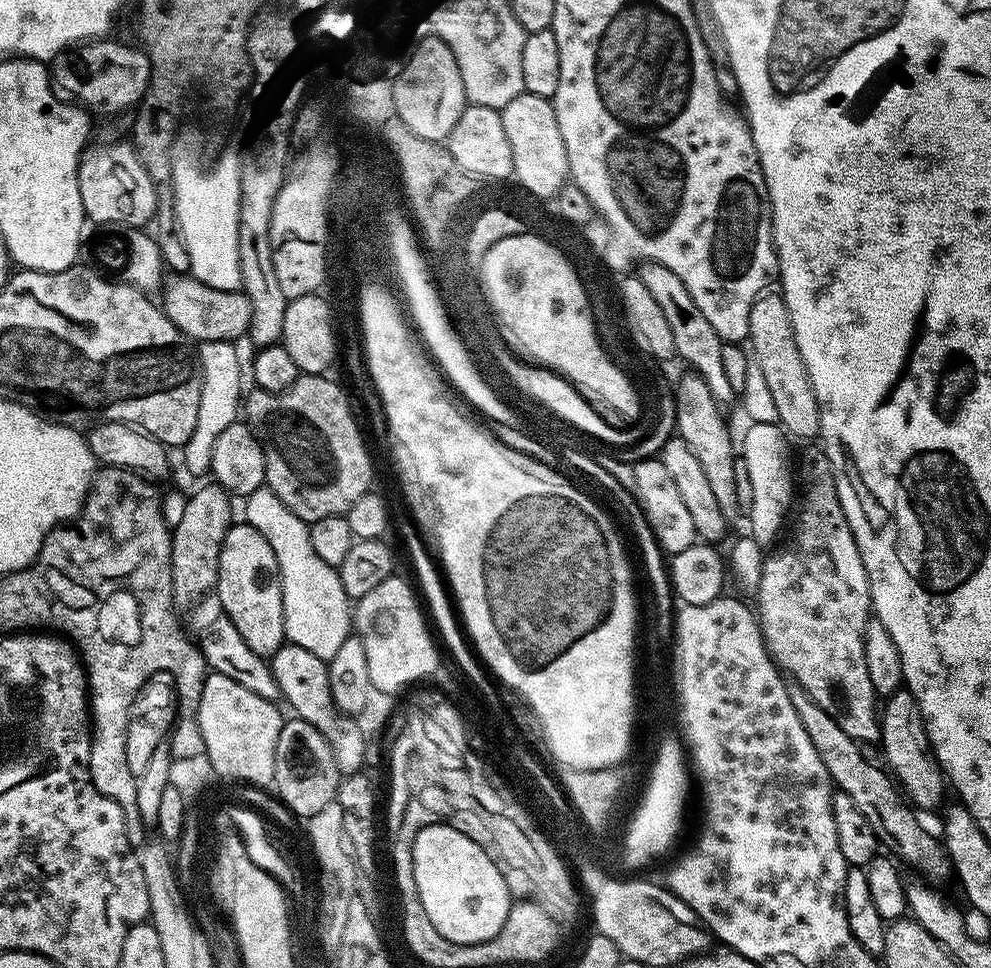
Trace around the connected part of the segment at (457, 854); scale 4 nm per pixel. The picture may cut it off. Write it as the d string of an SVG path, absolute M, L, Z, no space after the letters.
M448 822L428 824L414 836L414 882L418 886L418 898L422 898L422 910L434 922L434 930L455 944L493 940L502 930L514 903L495 859L488 857L478 844Z

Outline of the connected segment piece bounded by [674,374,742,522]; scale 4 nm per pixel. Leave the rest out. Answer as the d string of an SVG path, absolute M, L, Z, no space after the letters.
M684 374L674 390L676 402L675 431L694 450L699 464L702 465L710 487L717 498L722 514L730 522L735 521L735 516L742 512L738 502L738 481L734 478L734 466L738 459L738 448L732 445L732 432L724 421L722 405L717 400L712 388L699 374Z

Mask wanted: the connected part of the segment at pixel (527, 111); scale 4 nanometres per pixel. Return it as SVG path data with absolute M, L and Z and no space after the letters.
M523 92L514 98L514 102L506 102L506 106L499 109L499 114L502 127L506 129L506 138L510 141L510 154L514 154L514 180L532 196L555 198L560 188L569 183L570 173L562 130L558 130L558 118L551 99Z

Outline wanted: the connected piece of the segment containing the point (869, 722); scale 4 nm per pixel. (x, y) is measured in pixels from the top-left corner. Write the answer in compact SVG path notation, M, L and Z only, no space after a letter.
M816 450L805 462L804 469L801 472L799 469L798 488L793 544L781 543L765 555L762 582L754 594L755 599L760 599L758 621L764 634L764 643L777 665L785 673L790 672L791 679L798 681L806 694L810 694L810 698L814 698L814 702L818 702L818 706L822 706L822 710L826 710L826 714L830 714L830 718L834 718L834 722L838 722L838 726L842 726L850 738L857 742L876 742L880 739L878 697L870 686L864 649L864 631L872 612L872 595L866 578L866 566L862 566L862 554L858 554L854 534L846 522L846 514L838 498L832 463L823 451Z

